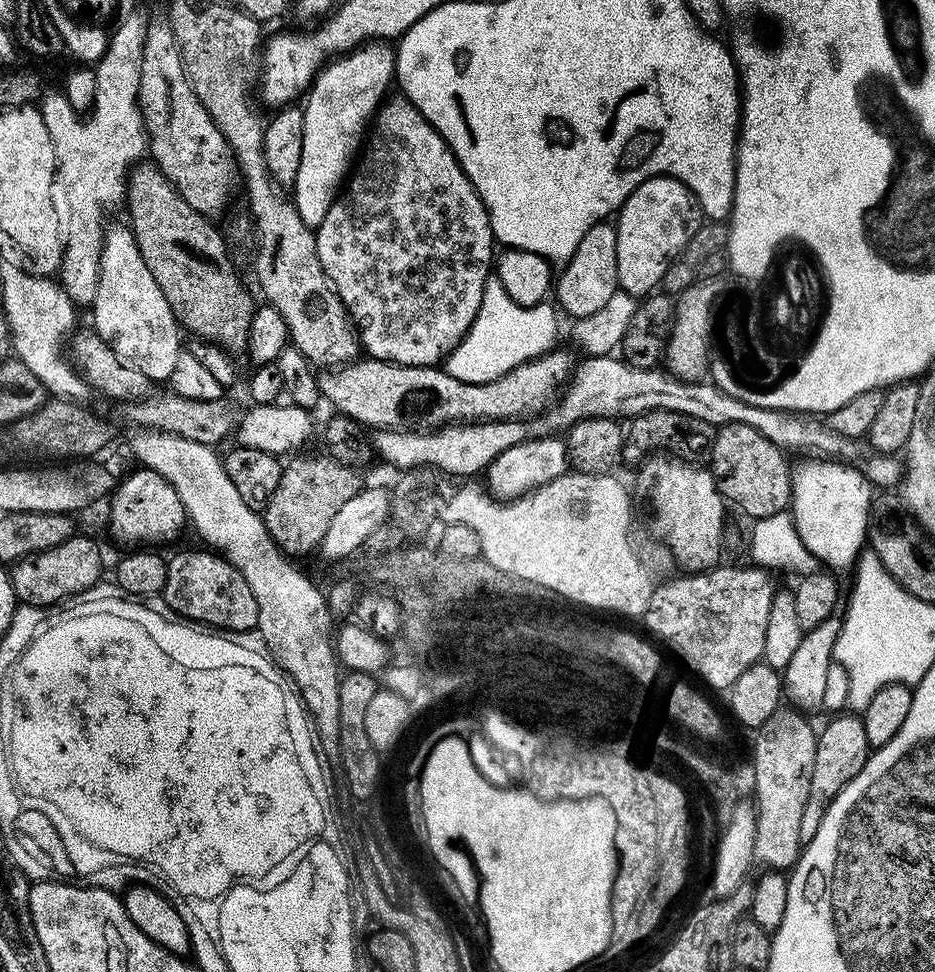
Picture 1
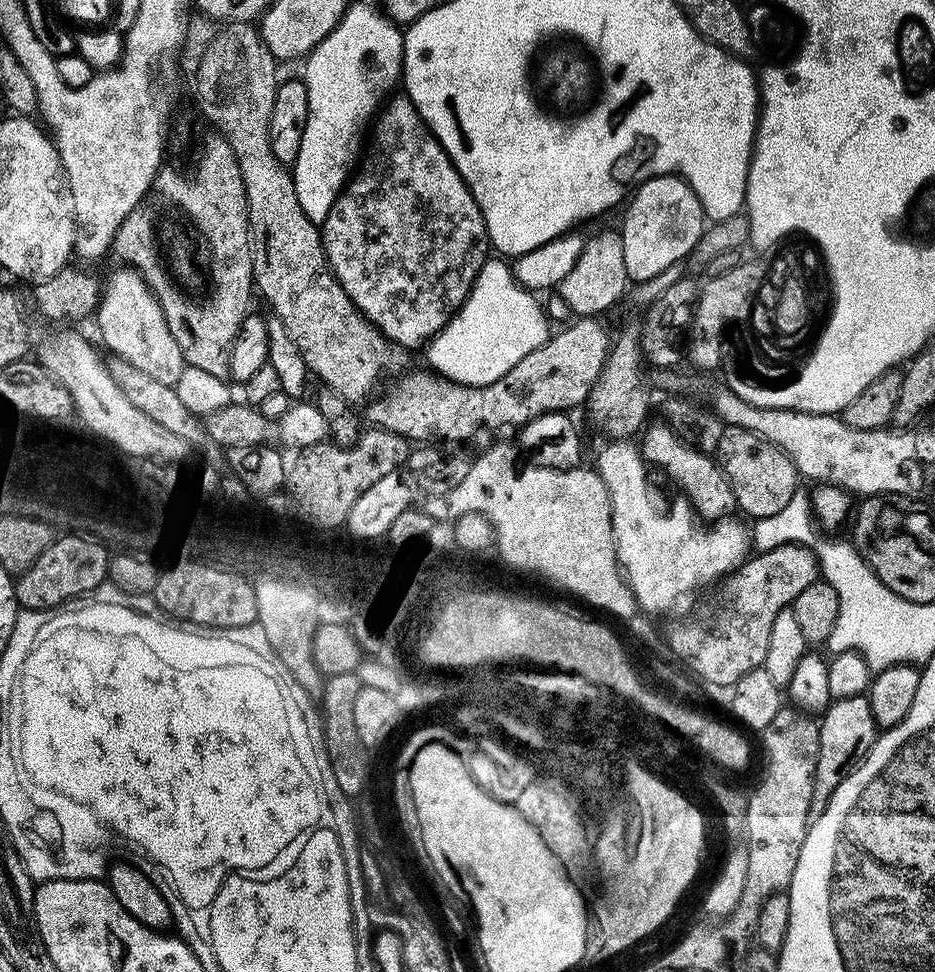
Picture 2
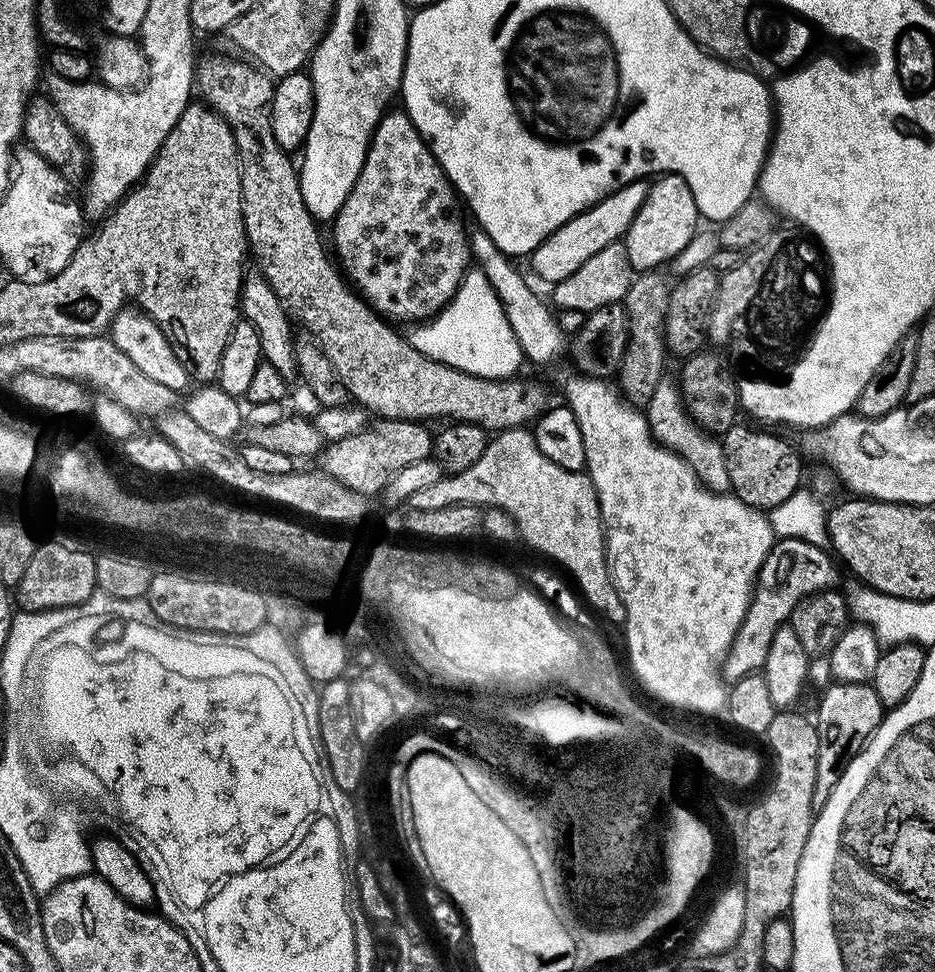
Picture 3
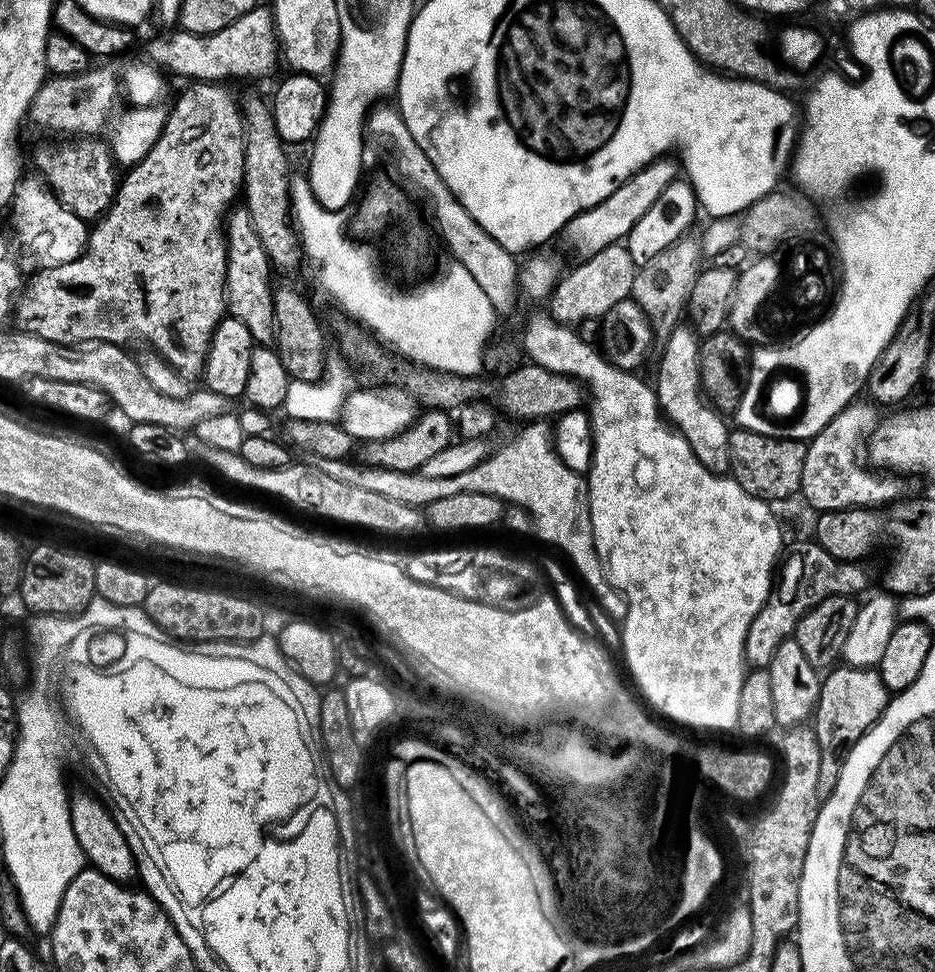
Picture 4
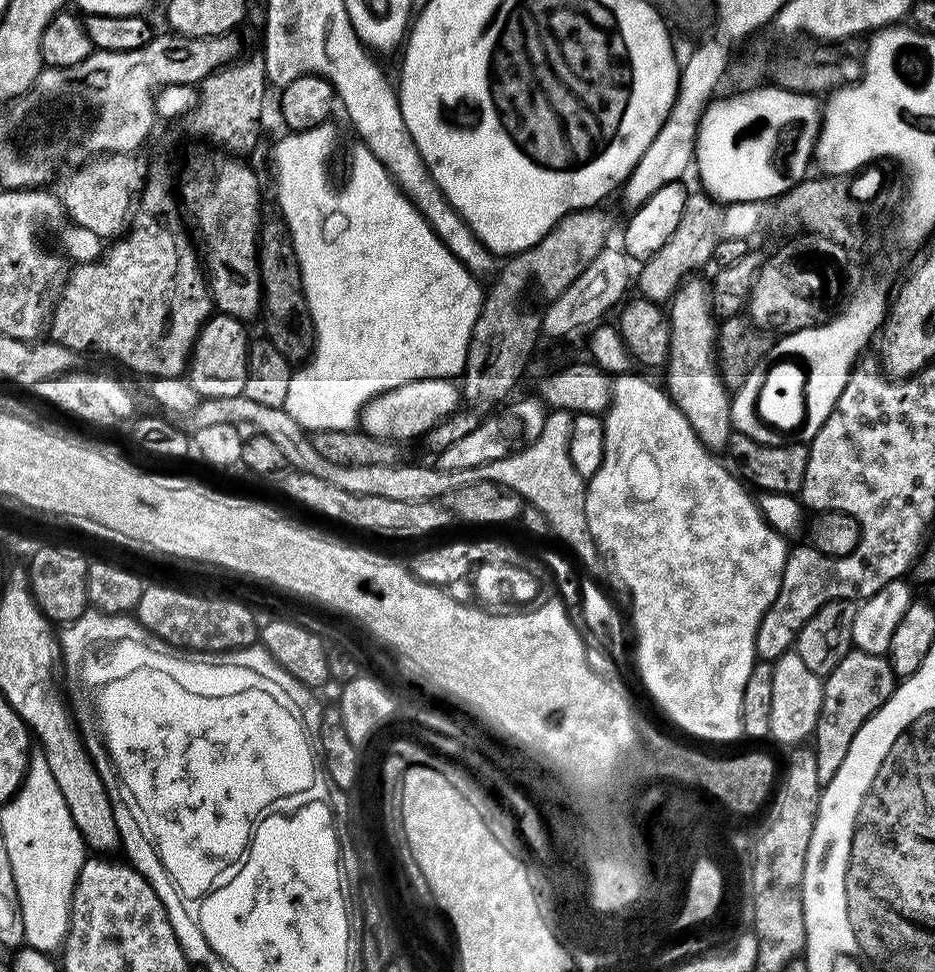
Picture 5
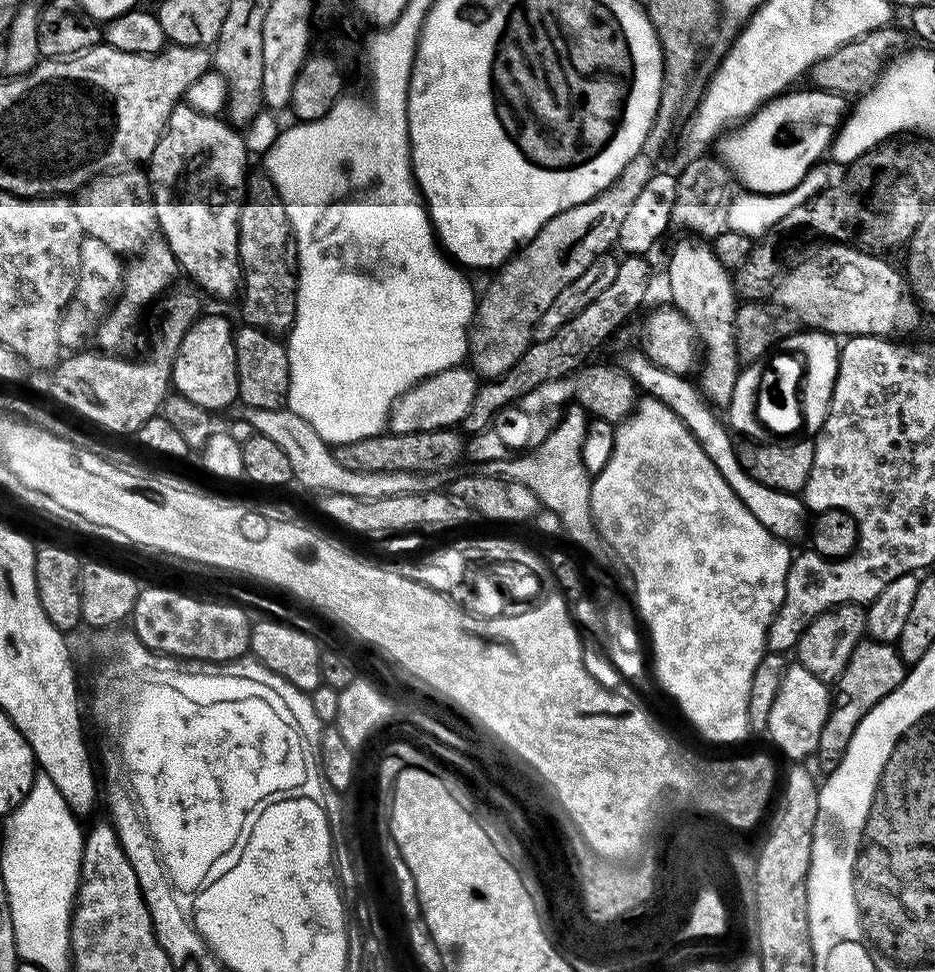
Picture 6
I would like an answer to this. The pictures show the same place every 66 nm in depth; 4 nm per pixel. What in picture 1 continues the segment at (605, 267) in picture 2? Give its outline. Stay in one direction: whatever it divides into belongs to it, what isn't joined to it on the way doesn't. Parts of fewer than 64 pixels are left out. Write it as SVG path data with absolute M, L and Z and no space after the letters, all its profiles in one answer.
M601 220L583 235L575 254L565 263L562 276L557 277L556 292L563 308L575 319L587 319L598 312L619 289L617 282L617 230L613 223Z

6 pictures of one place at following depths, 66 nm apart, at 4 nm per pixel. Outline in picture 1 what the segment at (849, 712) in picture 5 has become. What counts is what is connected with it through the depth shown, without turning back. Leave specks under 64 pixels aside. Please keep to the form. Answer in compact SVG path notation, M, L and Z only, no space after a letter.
M840 714L836 720L823 733L818 736L817 756L814 762L813 778L810 780L809 801L806 802L806 810L802 810L800 819L800 839L807 842L818 834L818 826L824 817L824 811L834 802L838 793L852 781L862 770L870 755L870 747L867 742L867 734L864 729L863 719L856 714L844 716Z

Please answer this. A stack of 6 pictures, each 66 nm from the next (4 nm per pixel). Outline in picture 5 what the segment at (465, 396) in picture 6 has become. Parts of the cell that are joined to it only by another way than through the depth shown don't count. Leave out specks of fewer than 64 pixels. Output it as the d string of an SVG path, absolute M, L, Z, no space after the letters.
M450 378L418 379L404 383L400 387L384 391L375 396L360 413L359 425L361 431L372 437L402 443L418 436L427 435L428 431L439 421L444 420L450 413L457 411L461 405L461 389Z

